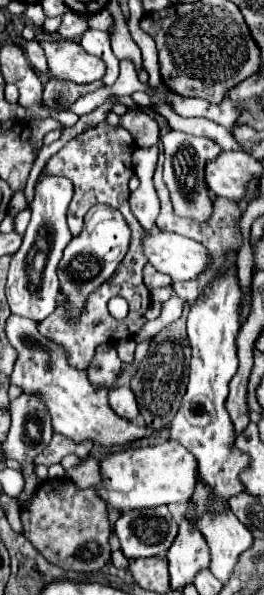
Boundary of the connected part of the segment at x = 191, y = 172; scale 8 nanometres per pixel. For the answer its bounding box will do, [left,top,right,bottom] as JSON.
[162,130,222,222]

